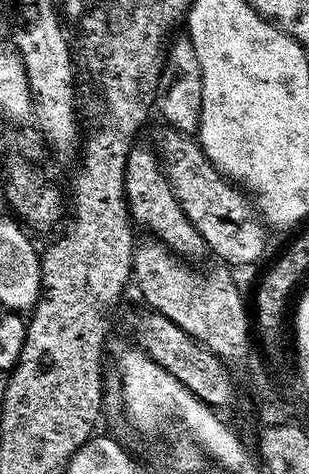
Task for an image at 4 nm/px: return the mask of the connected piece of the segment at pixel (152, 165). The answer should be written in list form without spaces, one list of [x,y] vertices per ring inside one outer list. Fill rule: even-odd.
[[[134,143],[133,149],[127,154],[125,201],[129,203],[129,214],[133,224],[138,229],[142,228],[145,234],[148,234],[152,239],[165,244],[175,256],[180,257],[185,262],[197,262],[195,260],[201,260],[207,256],[203,234],[199,234],[199,230],[195,230],[195,226],[191,226],[191,218],[187,218],[187,214],[183,214],[183,206],[179,206],[179,202],[167,182],[165,172],[161,169],[161,159],[148,143]]]

